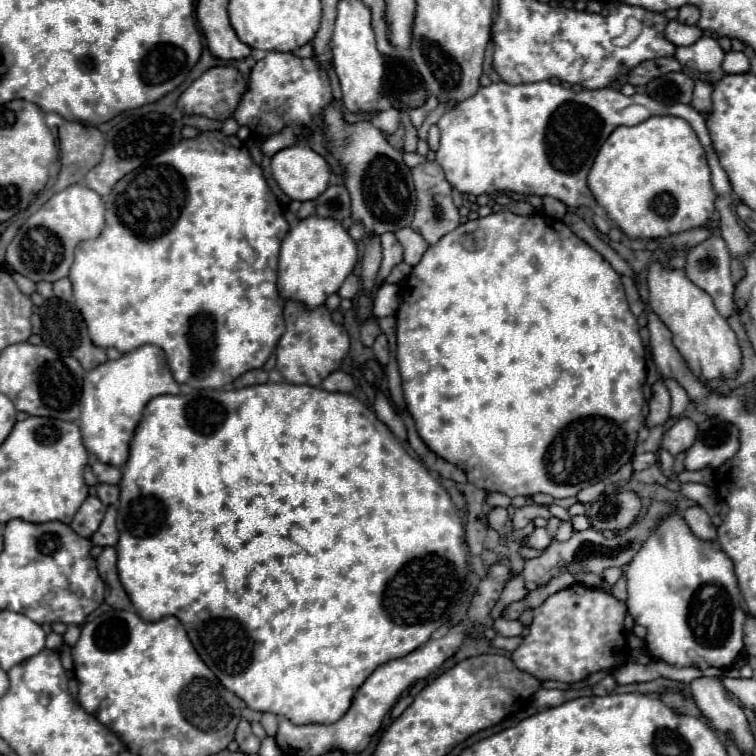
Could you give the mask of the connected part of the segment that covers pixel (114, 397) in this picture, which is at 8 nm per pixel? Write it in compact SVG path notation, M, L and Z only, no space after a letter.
M140 346L138 350L132 350L118 360L108 360L94 370L90 370L84 378L84 388L82 388L82 416L80 416L80 432L84 446L88 452L92 452L100 462L112 464L112 466L124 466L126 458L130 454L130 440L134 436L134 430L142 418L142 410L146 402L158 394L178 394L180 386L174 382L168 366L166 366L166 356L158 346Z

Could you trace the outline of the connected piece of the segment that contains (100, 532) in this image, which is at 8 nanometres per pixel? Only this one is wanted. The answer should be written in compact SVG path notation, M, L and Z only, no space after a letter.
M108 506L108 512L100 528L92 534L92 542L98 546L116 546L118 530L116 530L116 508L114 506Z

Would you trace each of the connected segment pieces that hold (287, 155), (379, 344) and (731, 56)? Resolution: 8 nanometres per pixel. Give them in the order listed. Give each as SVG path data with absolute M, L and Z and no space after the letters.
M288 146L272 156L272 176L280 190L292 200L318 198L330 178L328 162L308 146Z
M380 334L378 338L376 338L376 342L374 342L374 346L372 346L372 350L374 350L374 354L376 354L376 358L378 358L378 362L382 364L382 366L386 366L388 364L388 340L386 340L386 336L384 334Z
M728 52L724 58L724 70L726 74L746 74L750 72L750 60L742 52Z

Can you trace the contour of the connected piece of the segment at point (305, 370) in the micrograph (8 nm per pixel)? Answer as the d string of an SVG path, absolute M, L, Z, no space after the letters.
M286 300L284 306L286 332L276 346L276 368L292 384L310 384L318 386L328 374L340 368L344 356L350 348L350 338L344 326L336 324L330 316L330 310L322 304L314 310L304 308L296 300Z

